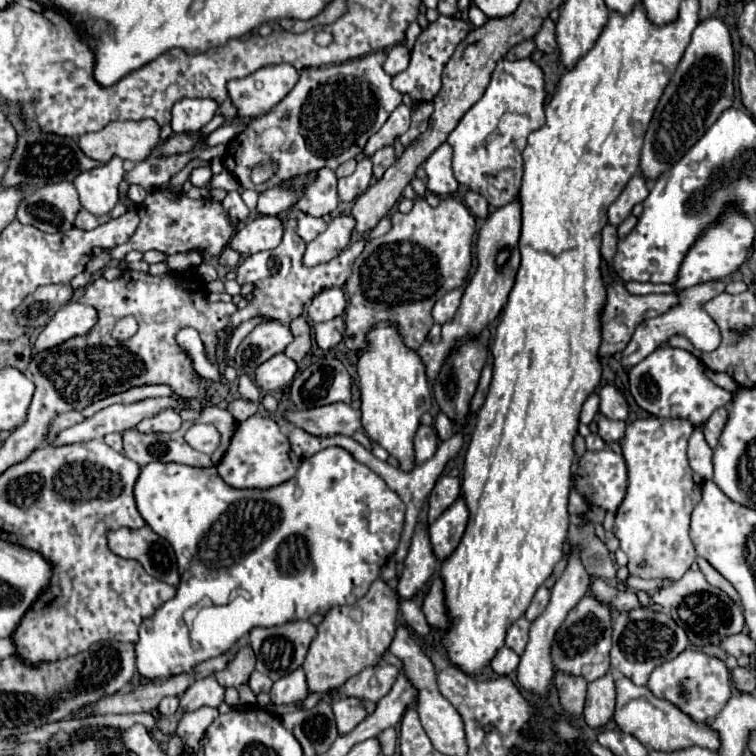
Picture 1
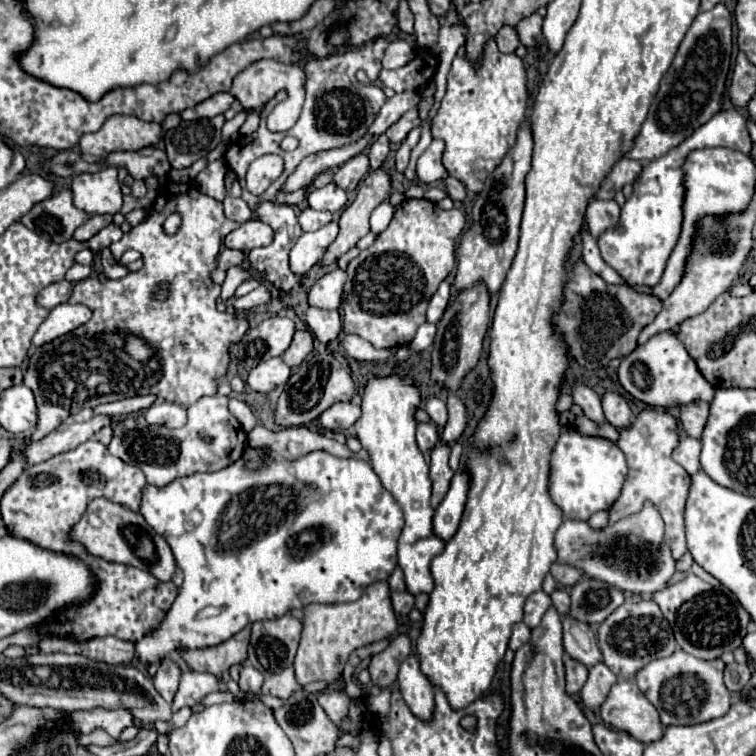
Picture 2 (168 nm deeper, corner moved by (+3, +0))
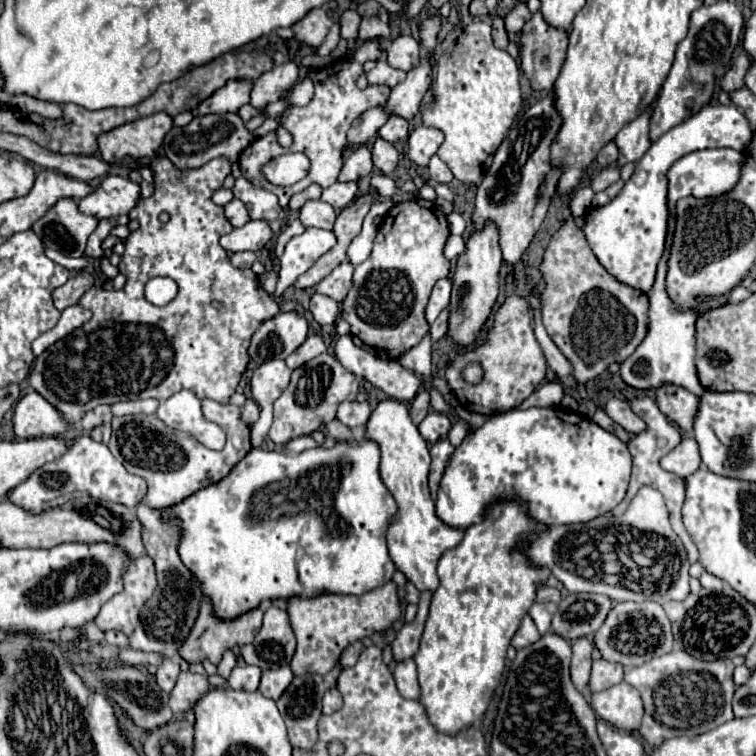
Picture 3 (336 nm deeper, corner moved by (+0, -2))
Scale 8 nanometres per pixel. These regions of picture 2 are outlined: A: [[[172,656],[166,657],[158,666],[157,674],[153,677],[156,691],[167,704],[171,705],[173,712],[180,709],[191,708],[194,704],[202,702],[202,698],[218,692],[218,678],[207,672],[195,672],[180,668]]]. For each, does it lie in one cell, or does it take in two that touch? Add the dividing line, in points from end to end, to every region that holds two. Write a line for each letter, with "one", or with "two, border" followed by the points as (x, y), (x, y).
A: two, border (185, 669), (180, 675), (171, 705)

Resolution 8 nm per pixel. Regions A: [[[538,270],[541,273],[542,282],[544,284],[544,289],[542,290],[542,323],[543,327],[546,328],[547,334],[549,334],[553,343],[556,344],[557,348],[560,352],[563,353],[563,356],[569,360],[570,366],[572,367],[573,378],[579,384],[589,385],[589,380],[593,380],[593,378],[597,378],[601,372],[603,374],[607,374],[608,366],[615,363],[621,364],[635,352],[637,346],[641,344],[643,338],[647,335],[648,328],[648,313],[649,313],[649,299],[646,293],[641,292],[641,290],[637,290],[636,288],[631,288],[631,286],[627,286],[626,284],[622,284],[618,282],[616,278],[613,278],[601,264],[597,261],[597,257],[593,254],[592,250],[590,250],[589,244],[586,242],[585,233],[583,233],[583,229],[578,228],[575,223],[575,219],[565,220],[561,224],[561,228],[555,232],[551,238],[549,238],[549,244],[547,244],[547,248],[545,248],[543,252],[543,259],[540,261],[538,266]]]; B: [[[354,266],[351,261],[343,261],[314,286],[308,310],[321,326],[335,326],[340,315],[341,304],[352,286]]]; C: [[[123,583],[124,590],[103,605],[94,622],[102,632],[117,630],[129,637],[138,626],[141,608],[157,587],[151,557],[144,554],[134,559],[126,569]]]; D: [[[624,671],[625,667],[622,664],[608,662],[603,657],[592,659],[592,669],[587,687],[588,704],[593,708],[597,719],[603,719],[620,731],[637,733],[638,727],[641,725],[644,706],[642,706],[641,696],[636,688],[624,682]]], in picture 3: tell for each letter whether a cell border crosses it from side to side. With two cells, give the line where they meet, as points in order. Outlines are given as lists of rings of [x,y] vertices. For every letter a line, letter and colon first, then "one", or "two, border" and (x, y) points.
A: one
B: two, border (315, 291), (332, 297), (340, 304)
C: one
D: two, border (623, 681), (606, 688), (589, 693)

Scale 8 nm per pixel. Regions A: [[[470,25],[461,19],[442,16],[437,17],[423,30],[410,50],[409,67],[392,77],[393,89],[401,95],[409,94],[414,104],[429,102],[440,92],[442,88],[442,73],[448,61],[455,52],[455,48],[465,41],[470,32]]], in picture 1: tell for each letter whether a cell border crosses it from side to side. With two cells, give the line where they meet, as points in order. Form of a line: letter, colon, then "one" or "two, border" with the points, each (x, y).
A: one

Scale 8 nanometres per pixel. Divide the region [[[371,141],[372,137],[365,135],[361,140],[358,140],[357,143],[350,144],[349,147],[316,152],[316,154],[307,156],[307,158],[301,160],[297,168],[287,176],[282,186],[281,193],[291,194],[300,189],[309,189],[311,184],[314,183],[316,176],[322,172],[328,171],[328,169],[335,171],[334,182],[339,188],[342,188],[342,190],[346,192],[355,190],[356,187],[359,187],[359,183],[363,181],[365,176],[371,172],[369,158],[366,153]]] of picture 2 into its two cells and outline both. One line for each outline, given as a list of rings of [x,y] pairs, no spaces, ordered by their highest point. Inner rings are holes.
[[[365,135],[357,143],[352,143],[349,147],[336,148],[329,151],[316,152],[300,161],[297,168],[287,176],[281,193],[291,194],[300,189],[309,189],[318,174],[335,170],[347,160],[357,156],[362,151],[366,151],[372,141],[370,135]]]
[[[366,151],[347,160],[345,164],[334,170],[334,182],[339,188],[348,192],[359,187],[365,176],[371,172],[369,158]]]

